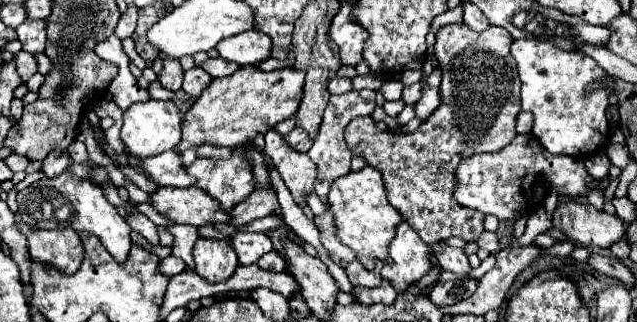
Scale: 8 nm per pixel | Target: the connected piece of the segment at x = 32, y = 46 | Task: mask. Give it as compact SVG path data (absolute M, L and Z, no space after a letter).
M26 19L22 25L16 27L16 33L18 33L18 39L20 39L24 51L28 51L28 53L42 53L44 51L46 31L44 31L42 21Z

